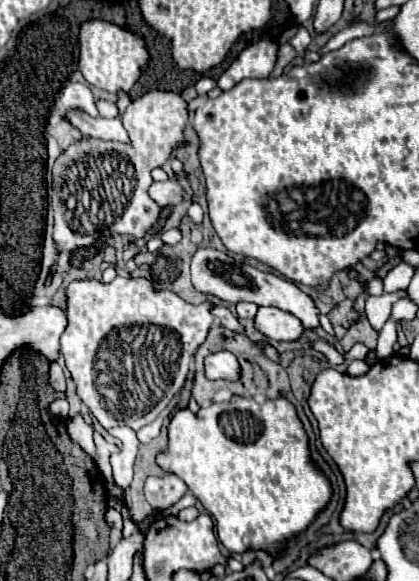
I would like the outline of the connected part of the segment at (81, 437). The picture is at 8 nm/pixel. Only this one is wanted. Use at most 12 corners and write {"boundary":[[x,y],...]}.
{"boundary":[[83,413],[69,417],[69,437],[93,459],[97,459],[93,429]]}

